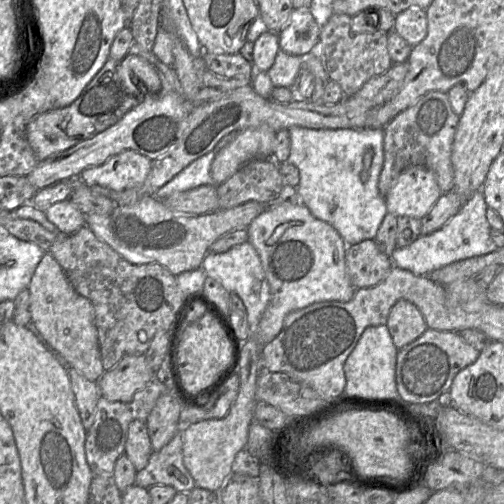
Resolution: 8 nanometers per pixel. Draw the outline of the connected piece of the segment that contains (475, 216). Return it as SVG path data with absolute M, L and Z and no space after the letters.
M482 191L473 193L461 209L439 230L420 235L407 247L396 247L391 254L395 267L418 276L428 276L433 271L454 262L483 256L499 249L490 236L491 226L486 218L487 204Z

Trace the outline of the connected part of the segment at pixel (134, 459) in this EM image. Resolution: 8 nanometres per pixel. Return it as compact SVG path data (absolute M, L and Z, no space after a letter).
M140 420L132 421L128 427L124 454L137 472L146 467L152 452L146 423Z

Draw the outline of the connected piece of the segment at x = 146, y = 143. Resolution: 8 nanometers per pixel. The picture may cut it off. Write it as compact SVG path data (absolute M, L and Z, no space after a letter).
M170 92L159 99L145 99L106 130L63 152L39 161L26 178L36 191L39 191L62 180L80 178L80 174L85 169L100 166L110 157L125 150L133 150L150 160L155 160L178 141L187 126L189 113L190 104L176 92Z

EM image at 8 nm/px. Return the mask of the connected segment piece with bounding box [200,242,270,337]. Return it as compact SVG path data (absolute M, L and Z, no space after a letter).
M249 242L233 246L226 252L209 252L200 266L207 276L219 282L230 293L237 294L247 312L250 337L255 333L261 317L270 300L270 287L265 276L259 255Z

